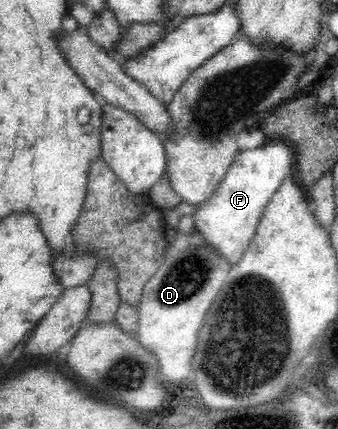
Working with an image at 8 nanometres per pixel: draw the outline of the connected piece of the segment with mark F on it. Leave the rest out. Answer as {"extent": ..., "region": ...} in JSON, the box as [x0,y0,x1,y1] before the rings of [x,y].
{"extent":[192,142,294,268],"region":[[[271,142],[255,150],[241,150],[213,196],[192,215],[196,232],[203,236],[209,248],[216,249],[228,261],[231,268],[249,248],[265,208],[294,167],[293,150],[281,142]]]}

